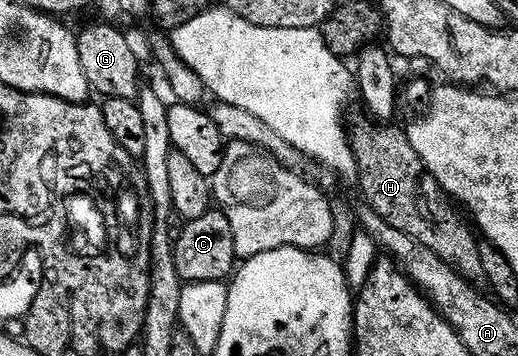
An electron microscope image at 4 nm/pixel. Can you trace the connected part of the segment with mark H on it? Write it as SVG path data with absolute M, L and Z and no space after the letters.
M366 120L357 121L353 126L350 124L347 129L357 168L355 185L365 196L364 204L370 205L379 219L387 219L391 227L399 227L399 231L407 231L411 239L419 239L423 247L431 247L443 263L452 265L466 281L480 282L483 263L479 263L478 238L470 222L452 209L450 198L437 180L425 172L423 159L419 159L419 151L411 147L411 139L407 139L405 129L394 123Z

